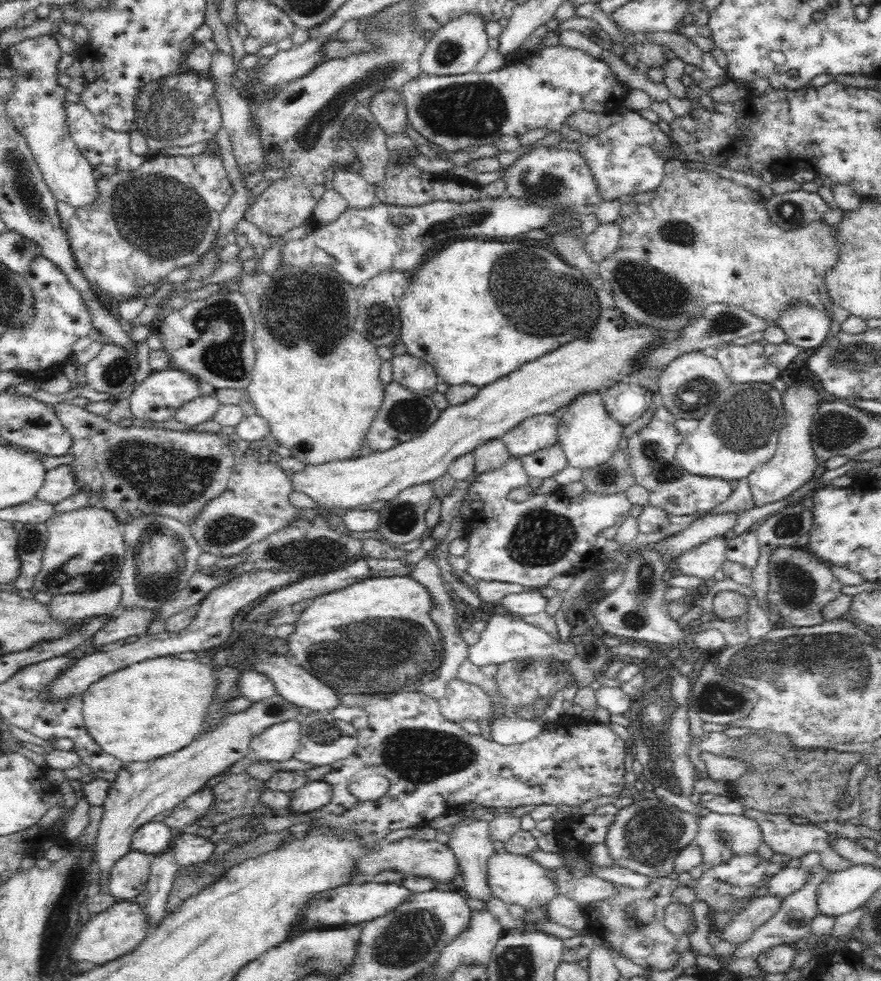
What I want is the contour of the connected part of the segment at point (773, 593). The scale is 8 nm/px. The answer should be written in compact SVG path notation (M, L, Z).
M776 546L768 556L768 572L767 599L777 606L781 619L787 626L808 627L824 624L825 619L820 610L824 605L838 598L844 586L834 576L829 564L802 547Z

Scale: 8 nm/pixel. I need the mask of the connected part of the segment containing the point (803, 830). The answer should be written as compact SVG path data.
M744 809L743 814L758 822L760 829L762 829L762 839L772 849L774 854L786 854L792 858L802 858L808 852L818 852L820 857L822 857L820 865L828 871L840 871L853 866L852 863L846 861L846 858L839 856L831 850L827 843L829 834L822 828L819 828L816 823L796 824L791 820L792 815L763 813L754 809Z

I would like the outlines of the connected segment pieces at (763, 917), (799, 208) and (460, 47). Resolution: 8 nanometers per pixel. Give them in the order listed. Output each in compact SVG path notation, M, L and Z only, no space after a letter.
M760 896L752 899L747 906L736 914L728 924L719 931L720 940L738 946L748 940L751 934L779 910L783 898L778 896Z
M805 188L784 194L771 194L766 198L764 206L770 223L787 231L822 219L824 212L830 208L819 193Z
M479 14L460 16L429 35L426 48L420 59L422 73L430 73L436 76L452 76L474 72L476 64L489 50L489 38L484 31L486 22L487 20L479 16Z

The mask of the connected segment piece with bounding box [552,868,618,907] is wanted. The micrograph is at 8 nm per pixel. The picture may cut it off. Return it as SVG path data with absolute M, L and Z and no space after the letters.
M552 870L560 893L574 900L580 907L618 896L618 886L598 876L574 878L568 870Z

